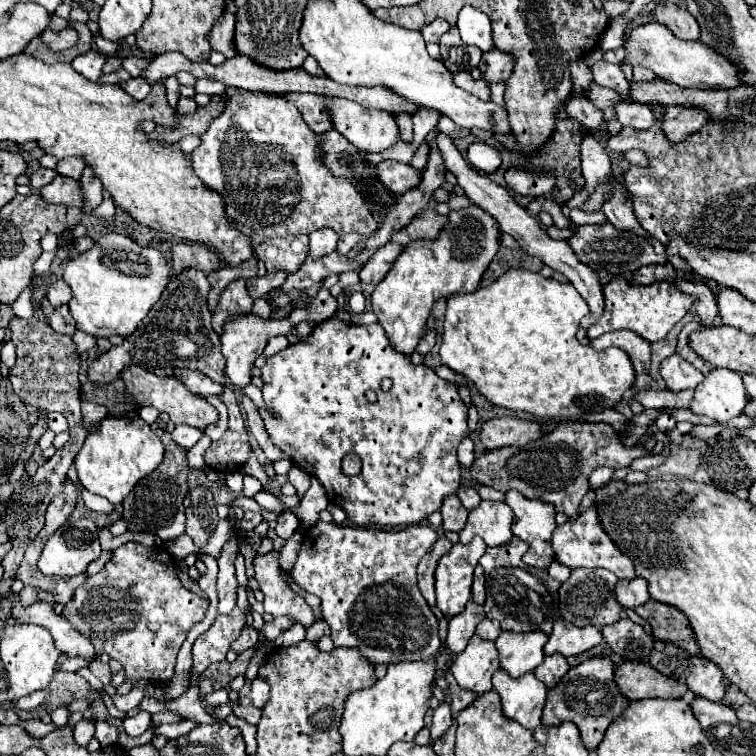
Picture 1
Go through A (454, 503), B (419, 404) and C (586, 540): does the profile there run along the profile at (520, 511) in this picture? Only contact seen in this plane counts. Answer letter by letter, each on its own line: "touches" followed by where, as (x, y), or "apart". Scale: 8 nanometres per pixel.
A: apart
B: apart
C: touches (552, 545)

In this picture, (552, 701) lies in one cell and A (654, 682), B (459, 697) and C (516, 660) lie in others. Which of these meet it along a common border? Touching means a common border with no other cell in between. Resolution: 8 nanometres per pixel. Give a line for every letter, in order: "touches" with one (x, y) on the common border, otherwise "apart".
A: touches (618, 687)
B: apart
C: apart

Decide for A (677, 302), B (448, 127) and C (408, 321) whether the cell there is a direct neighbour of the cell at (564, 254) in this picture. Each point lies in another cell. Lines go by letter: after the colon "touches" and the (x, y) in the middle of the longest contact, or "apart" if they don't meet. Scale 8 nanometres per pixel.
A: touches (604, 302)
B: touches (446, 135)
C: touches (488, 214)

